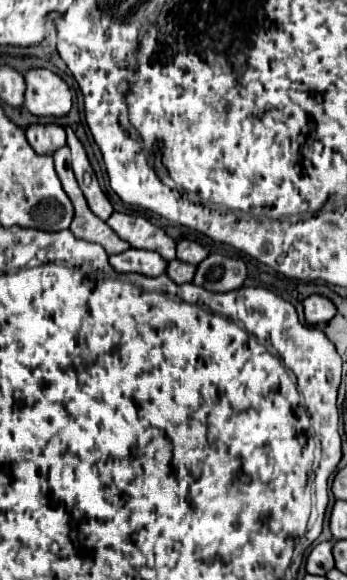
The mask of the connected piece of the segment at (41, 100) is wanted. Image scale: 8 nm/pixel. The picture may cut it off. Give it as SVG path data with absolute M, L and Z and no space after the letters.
M35 69L25 75L25 107L35 117L65 117L71 111L69 85L47 69Z

